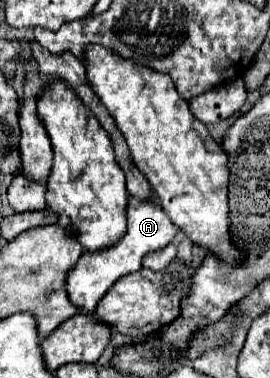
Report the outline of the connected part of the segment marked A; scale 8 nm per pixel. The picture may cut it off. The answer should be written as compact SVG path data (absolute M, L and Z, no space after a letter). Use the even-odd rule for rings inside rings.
M135 196L129 198L127 204L127 232L121 242L97 252L85 252L77 266L67 274L67 292L69 300L83 308L83 312L93 312L97 302L105 296L105 292L125 274L137 272L141 268L141 258L149 252L161 250L173 242L179 228L169 220L169 216L159 208L155 200L139 200Z

